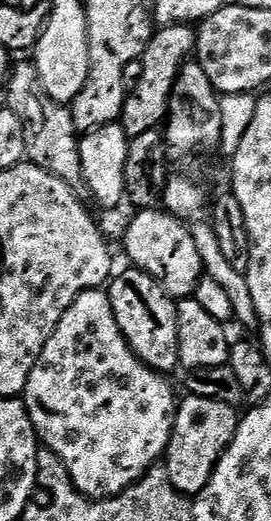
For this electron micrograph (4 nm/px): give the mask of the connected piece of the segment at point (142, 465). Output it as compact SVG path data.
M100 288L81 292L81 296L77 296L77 300L73 300L69 312L65 312L65 316L61 316L61 324L57 324L53 336L49 336L49 344L45 344L45 348L41 352L37 364L33 364L33 372L29 372L29 380L25 384L21 400L27 406L31 423L35 425L35 433L39 435L40 443L46 449L53 451L62 460L71 477L71 483L85 497L92 500L102 500L104 498L115 498L121 492L128 490L134 482L139 482L143 479L148 470L166 455L167 445L171 439L173 424L175 423L175 411L177 409L175 390L167 381L168 379L164 375L158 374L153 368L145 365L133 353L131 347L127 345L125 336L113 316L113 304L111 303L110 293L106 289Z

